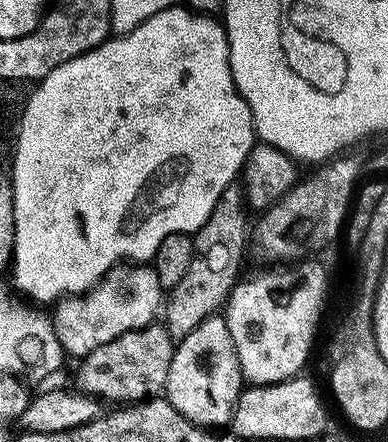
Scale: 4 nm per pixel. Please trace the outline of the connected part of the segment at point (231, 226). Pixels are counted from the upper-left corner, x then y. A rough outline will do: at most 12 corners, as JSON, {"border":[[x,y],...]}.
{"border":[[231,184],[194,235],[165,326],[182,342],[226,305],[249,242],[244,187]]}

